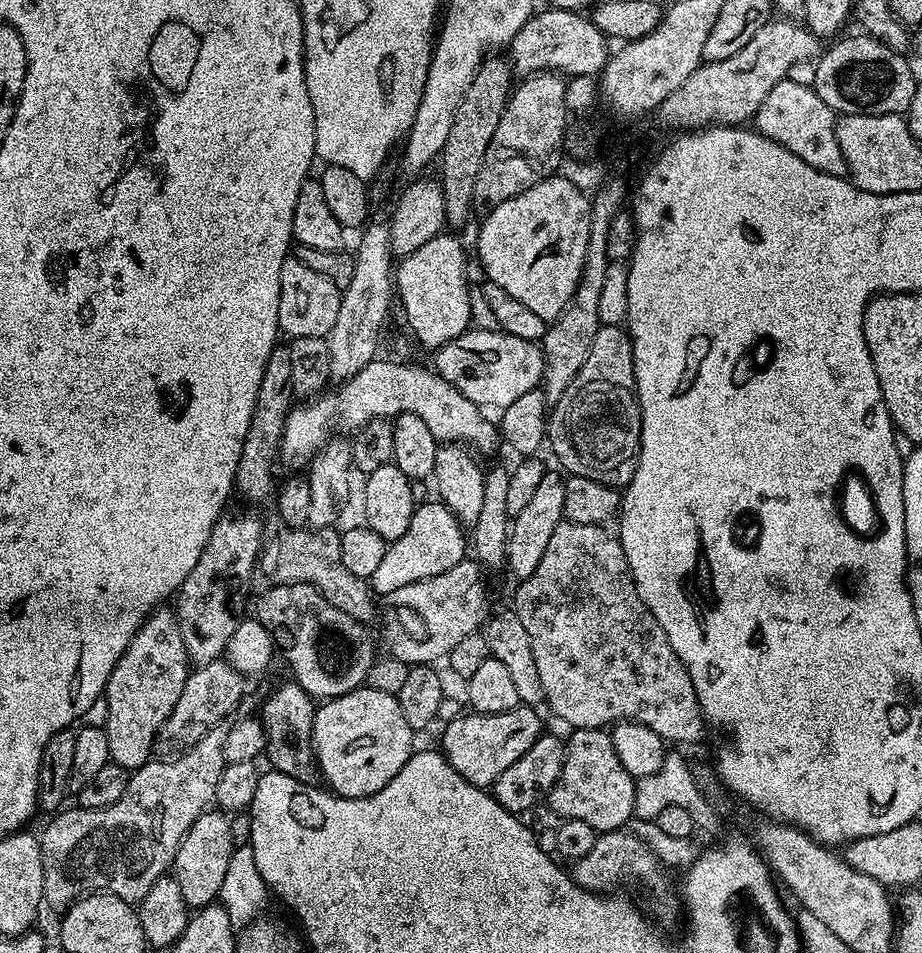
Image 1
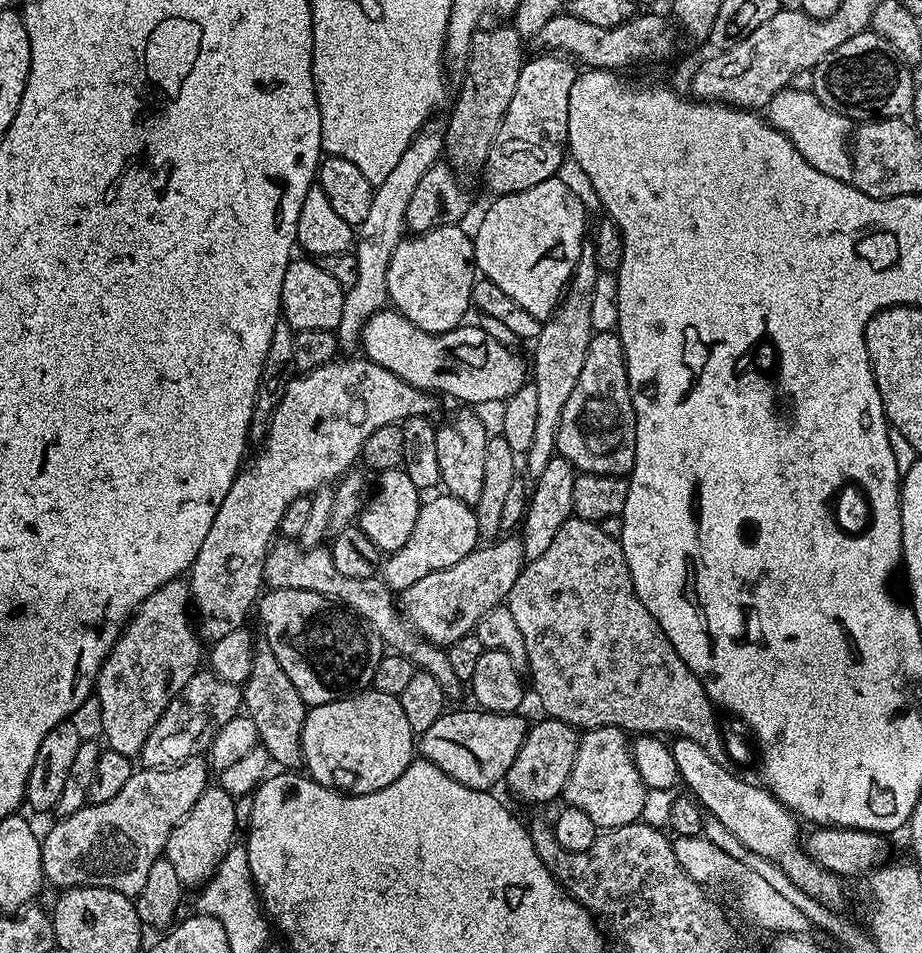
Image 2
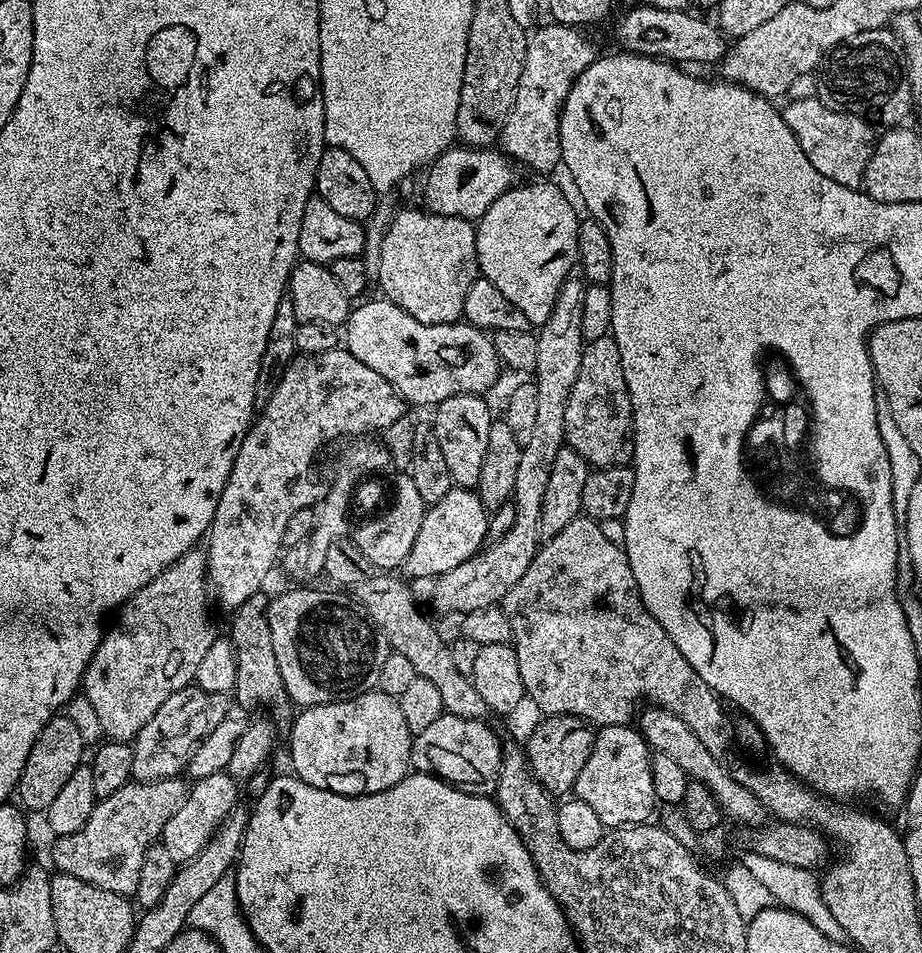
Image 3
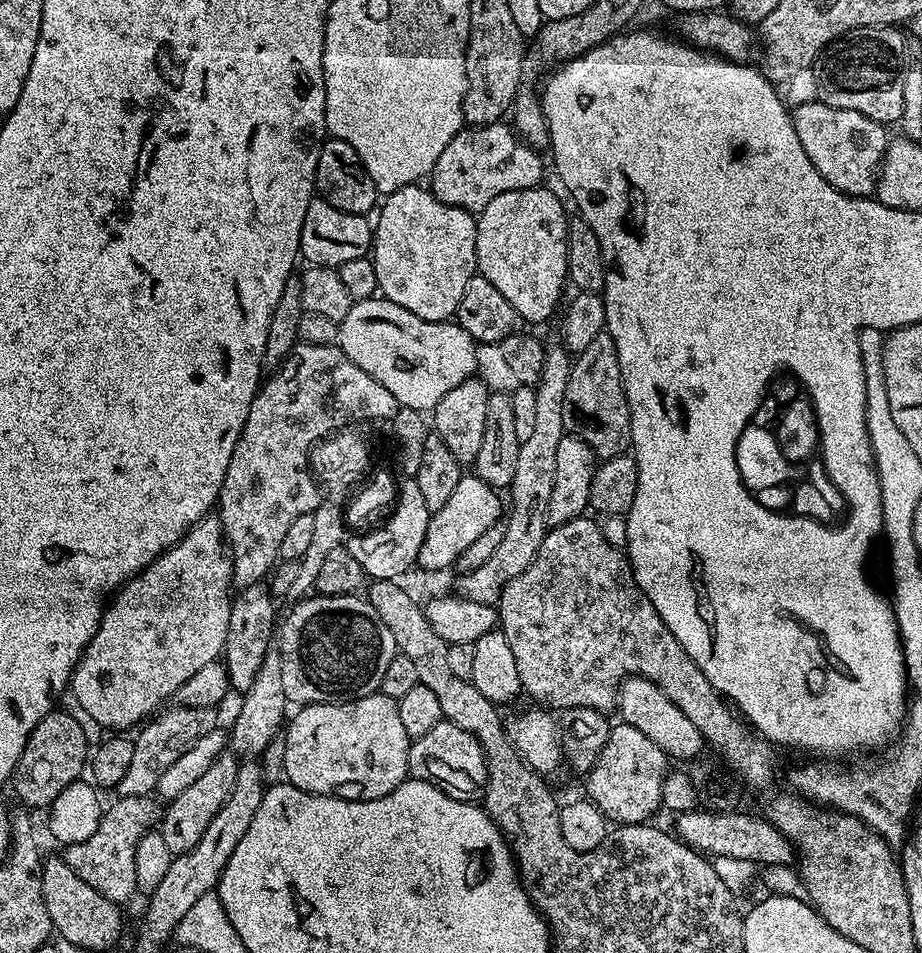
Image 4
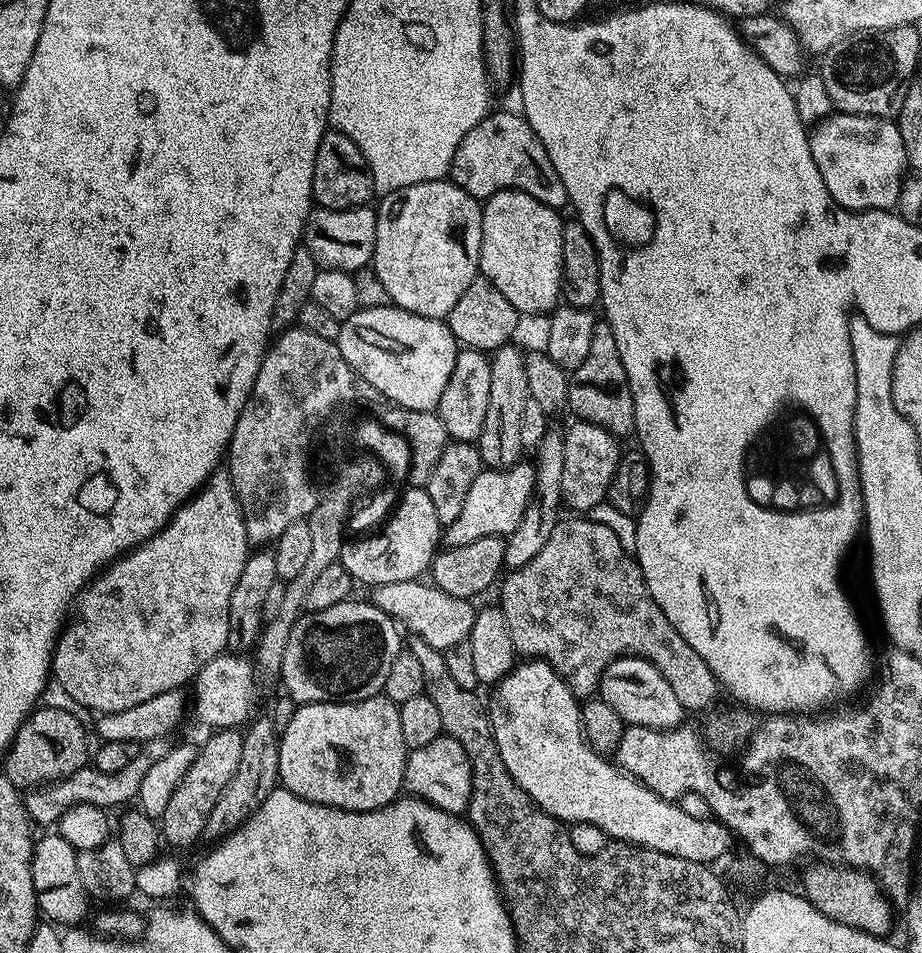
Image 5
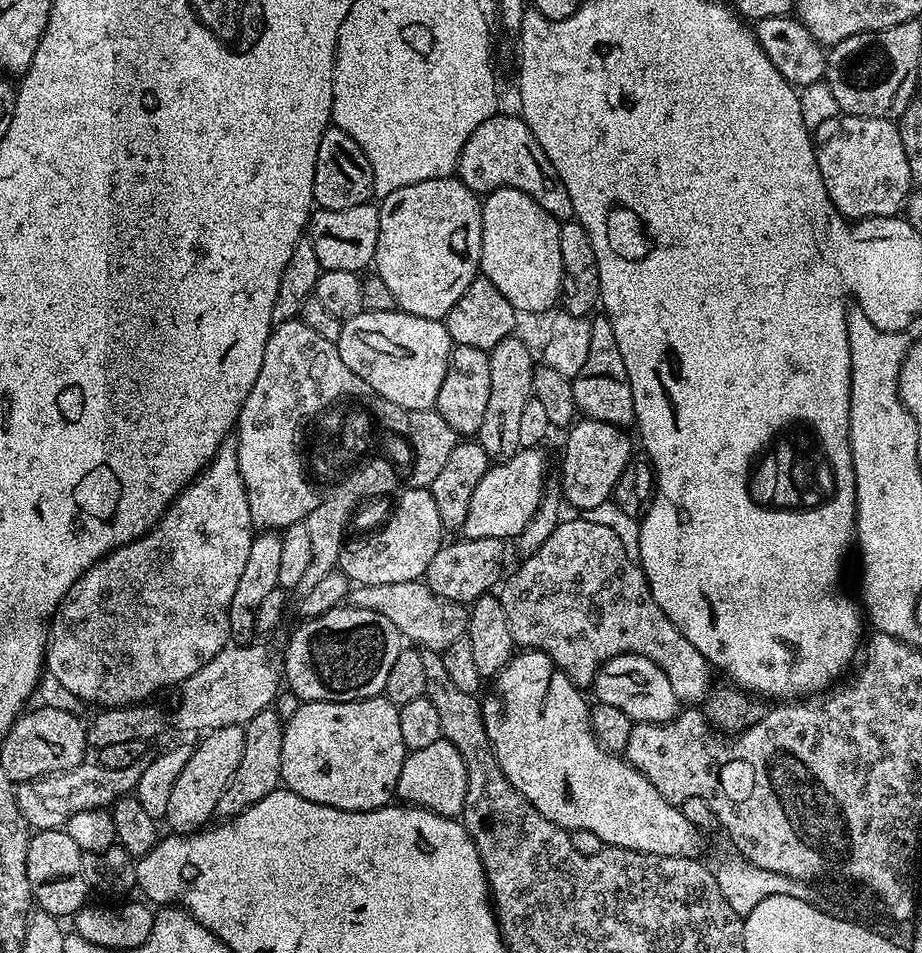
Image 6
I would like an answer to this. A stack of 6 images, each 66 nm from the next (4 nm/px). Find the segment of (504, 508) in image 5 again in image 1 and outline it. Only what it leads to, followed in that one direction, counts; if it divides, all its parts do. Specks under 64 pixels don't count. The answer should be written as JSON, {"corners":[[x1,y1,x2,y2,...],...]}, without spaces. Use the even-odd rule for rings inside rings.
{"corners":[[433,502,433,504,417,503,414,514,410,518,410,527,402,538,391,541,386,550,386,558,382,558,378,570,370,578,370,587,377,597,383,598,402,586,410,586,410,582,422,582,422,578,434,578,434,574,446,574,450,566,458,566,466,558,466,532,460,523,454,518,454,514,445,504]]}

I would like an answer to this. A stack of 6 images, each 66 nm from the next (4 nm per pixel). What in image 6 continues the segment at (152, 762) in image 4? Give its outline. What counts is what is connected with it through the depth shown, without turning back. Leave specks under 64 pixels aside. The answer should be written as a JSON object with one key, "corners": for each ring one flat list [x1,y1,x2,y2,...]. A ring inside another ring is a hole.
{"corners":[[85,762,69,772,55,772,15,785,18,810,26,818,29,829,64,828,72,815,80,811,107,809,120,796,129,795,142,778,144,764,126,766,126,770,110,770,99,762]]}

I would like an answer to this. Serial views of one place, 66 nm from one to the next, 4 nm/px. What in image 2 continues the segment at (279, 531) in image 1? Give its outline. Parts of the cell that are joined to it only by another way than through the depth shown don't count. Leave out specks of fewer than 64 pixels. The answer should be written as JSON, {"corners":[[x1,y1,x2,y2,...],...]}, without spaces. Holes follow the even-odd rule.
{"corners":[[287,538,273,543,264,563,264,582,268,588,310,590,314,594,322,594,328,600,336,601,355,616,359,616,395,655,405,656,419,671,429,672,438,682,438,686,442,686,445,697,460,696,463,692,465,695,465,685,458,678,458,674,454,674,447,651,441,645,425,640,412,629,412,625,400,615,397,597,383,579,376,576,346,578,346,574,340,573,334,566,334,558,327,547,302,549,297,541]]}

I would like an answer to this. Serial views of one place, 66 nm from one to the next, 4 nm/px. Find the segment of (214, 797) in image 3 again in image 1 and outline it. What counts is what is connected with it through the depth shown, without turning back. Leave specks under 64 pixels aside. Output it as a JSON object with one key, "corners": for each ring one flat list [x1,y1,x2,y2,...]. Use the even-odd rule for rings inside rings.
{"corners":[[206,810,192,823,190,830,182,838,172,860,171,875,176,877,182,898,186,898,189,909,199,910,208,904,217,903,222,881,226,879,226,869,230,867,230,858,234,841,232,841,232,824,223,811]]}

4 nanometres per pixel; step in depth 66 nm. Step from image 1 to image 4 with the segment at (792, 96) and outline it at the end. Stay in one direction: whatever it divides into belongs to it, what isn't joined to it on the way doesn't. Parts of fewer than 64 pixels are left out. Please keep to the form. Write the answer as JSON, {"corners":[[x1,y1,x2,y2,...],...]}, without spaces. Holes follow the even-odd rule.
{"corners":[[819,98,806,104,797,104,791,109,794,130,798,130,798,142,802,142,802,150,810,157,810,162,834,186,834,190,845,192,848,196,871,197,876,190,877,172,884,161,884,152,890,139,889,129,879,124,874,118,866,118,866,114,858,114,858,110,838,110,834,106,826,106]]}

